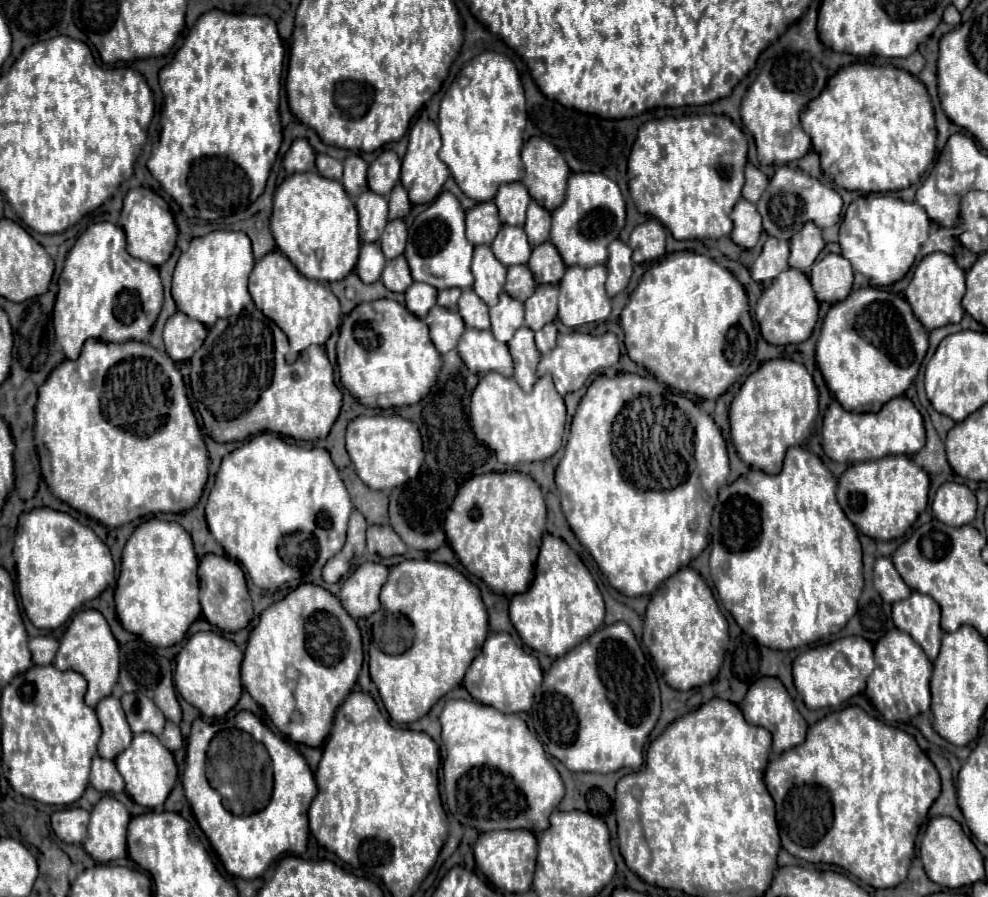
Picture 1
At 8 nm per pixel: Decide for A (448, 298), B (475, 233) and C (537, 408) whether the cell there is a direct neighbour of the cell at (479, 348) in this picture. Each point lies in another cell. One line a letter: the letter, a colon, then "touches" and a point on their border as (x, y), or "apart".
A: apart
B: apart
C: touches (498, 372)

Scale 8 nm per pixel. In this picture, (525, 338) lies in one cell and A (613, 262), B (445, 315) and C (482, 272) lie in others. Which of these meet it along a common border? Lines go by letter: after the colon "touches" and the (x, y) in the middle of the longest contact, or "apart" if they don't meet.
A: apart
B: apart
C: apart

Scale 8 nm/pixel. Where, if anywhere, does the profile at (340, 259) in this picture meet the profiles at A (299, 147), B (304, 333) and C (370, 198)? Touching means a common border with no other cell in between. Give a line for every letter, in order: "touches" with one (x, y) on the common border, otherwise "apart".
A: touches (301, 171)
B: touches (300, 271)
C: touches (358, 220)

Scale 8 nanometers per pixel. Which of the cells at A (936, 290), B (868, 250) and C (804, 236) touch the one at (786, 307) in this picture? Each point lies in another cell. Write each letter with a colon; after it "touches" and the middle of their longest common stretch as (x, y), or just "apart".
A: apart
B: apart
C: touches (798, 268)

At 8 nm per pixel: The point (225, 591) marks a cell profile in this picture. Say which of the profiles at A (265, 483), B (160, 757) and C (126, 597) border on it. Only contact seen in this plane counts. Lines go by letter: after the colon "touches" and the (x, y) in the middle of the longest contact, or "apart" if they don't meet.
A: touches (238, 564)
B: apart
C: touches (200, 608)

